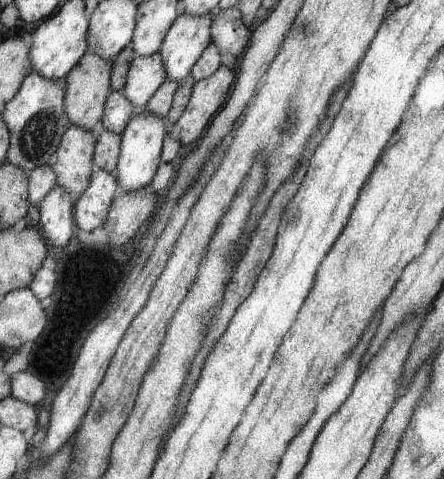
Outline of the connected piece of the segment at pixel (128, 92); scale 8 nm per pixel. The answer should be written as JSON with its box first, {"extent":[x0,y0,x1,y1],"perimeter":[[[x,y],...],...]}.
{"extent":[124,53,168,107],"perimeter":[[[159,53],[137,56],[130,64],[124,94],[137,107],[144,107],[154,92],[168,79]]]}

